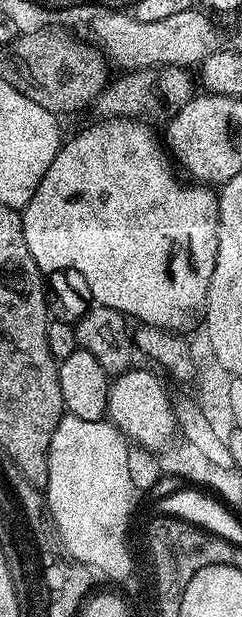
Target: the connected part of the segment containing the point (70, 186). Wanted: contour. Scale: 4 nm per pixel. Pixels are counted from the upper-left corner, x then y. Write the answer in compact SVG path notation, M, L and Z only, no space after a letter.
M105 118L102 124L93 124L90 128L82 130L78 136L73 136L64 141L55 154L54 161L48 167L38 189L21 212L23 222L23 234L27 238L27 250L31 250L31 258L35 258L37 267L42 273L68 272L76 274L83 281L88 295L100 307L110 308L121 313L126 318L141 320L142 325L154 330L160 330L165 334L178 334L177 332L189 332L193 327L200 325L203 320L205 303L207 302L207 290L211 286L211 274L215 274L217 265L217 197L209 186L200 183L180 184L173 173L173 164L169 161L170 153L166 145L157 141L157 136L148 128L146 121L141 118Z

